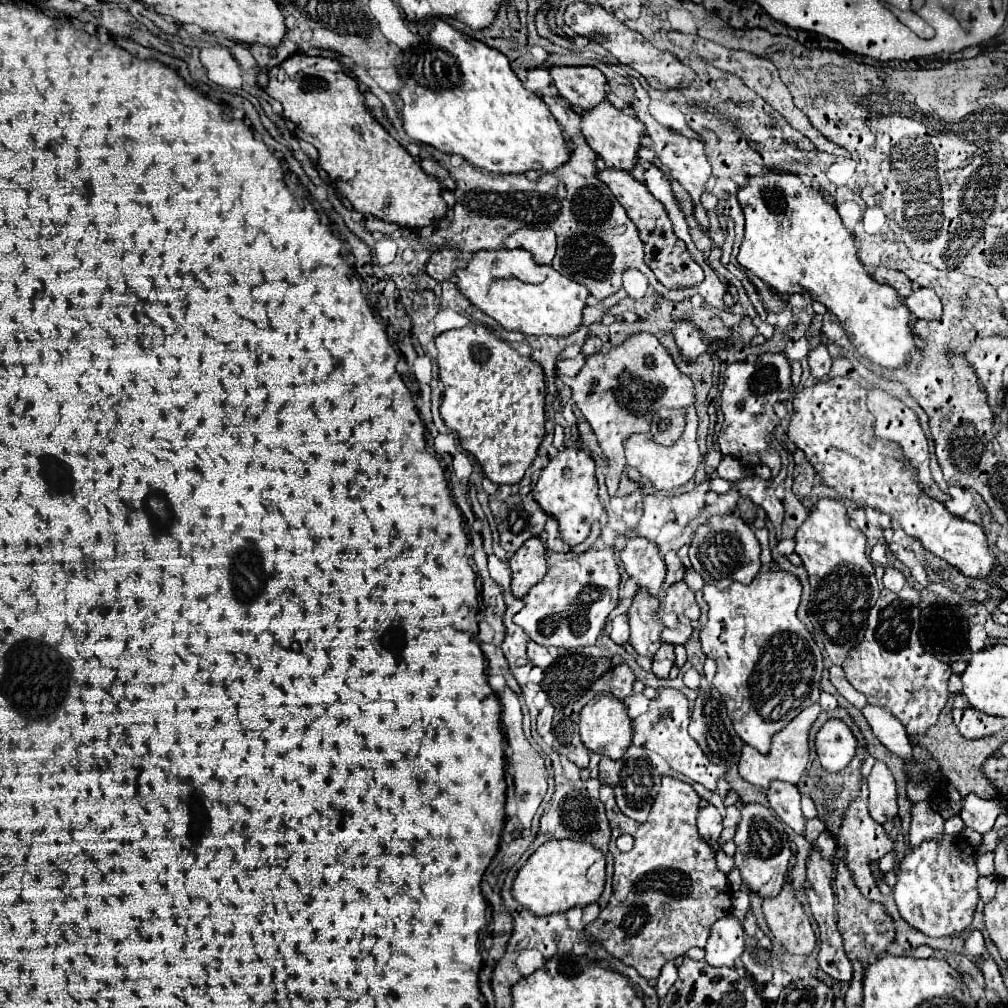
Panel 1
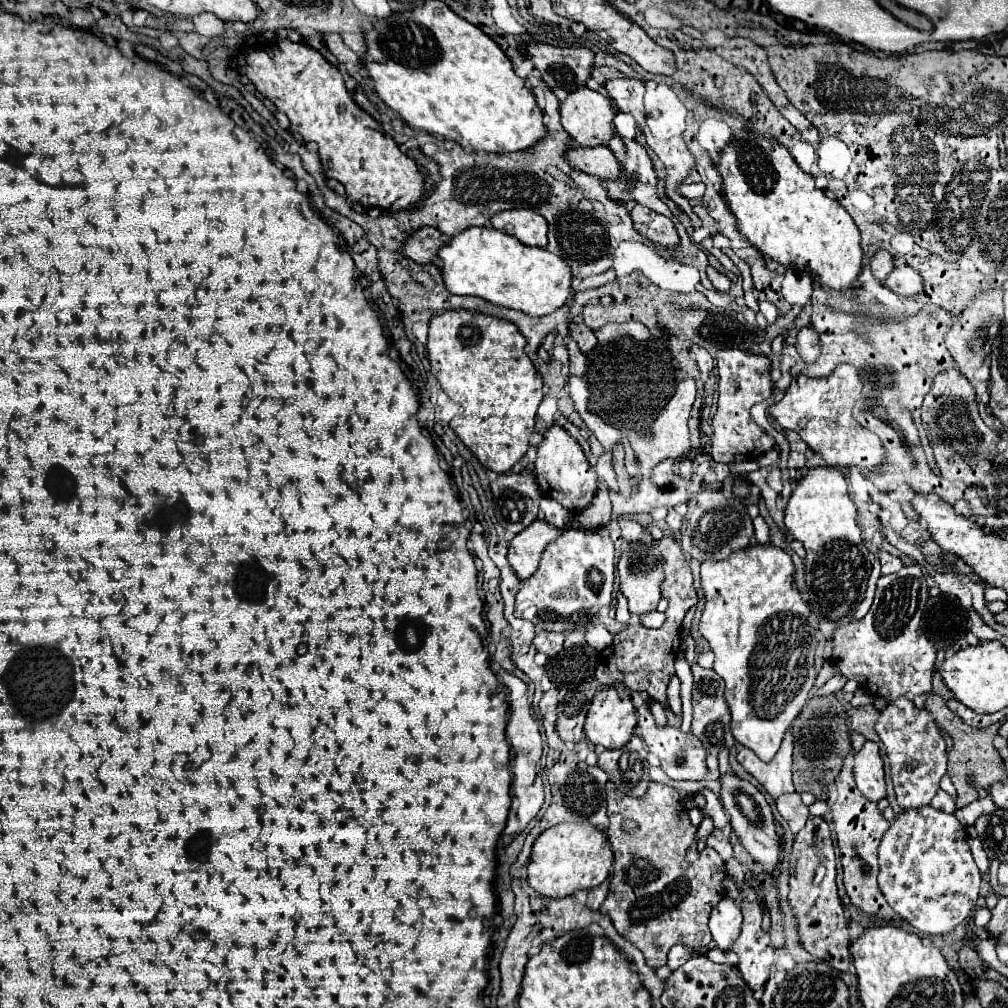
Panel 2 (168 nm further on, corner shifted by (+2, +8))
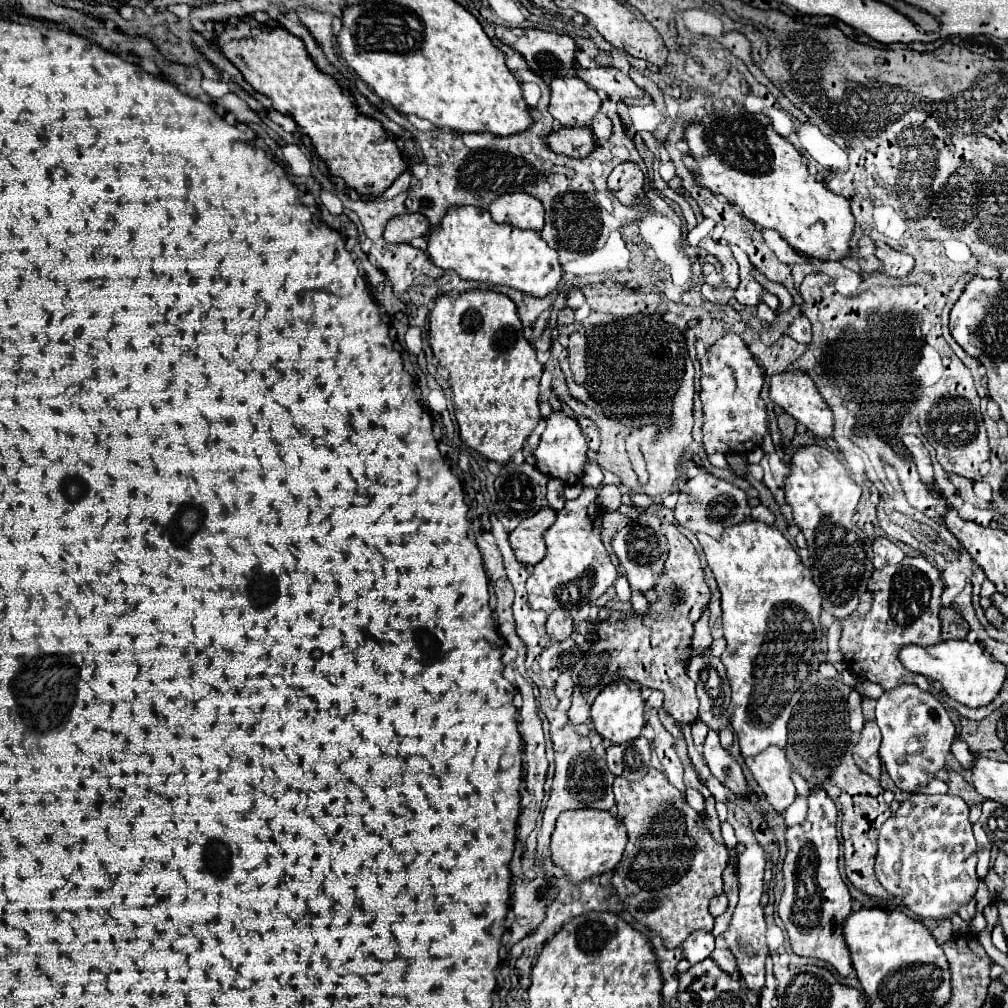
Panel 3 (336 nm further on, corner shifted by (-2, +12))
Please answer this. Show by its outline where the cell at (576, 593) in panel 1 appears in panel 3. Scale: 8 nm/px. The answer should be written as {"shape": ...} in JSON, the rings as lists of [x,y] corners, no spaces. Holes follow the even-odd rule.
{"shape":[[[584,486],[582,494],[576,500],[566,502],[566,506],[558,512],[556,522],[546,530],[544,538],[548,554],[542,562],[532,566],[532,574],[526,582],[530,608],[544,612],[558,608],[572,610],[582,602],[596,602],[616,582],[616,566],[600,540],[600,516],[590,510],[592,506],[598,506],[596,496],[596,488]]]}

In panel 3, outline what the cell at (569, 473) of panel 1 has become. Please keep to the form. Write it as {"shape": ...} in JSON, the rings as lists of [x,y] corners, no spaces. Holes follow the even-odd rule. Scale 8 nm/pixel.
{"shape":[[[562,410],[550,412],[546,422],[548,422],[546,430],[540,436],[540,444],[534,452],[536,466],[542,470],[542,474],[548,474],[552,478],[560,478],[566,484],[574,484],[576,480],[582,478],[584,464],[586,464],[586,452],[588,452],[586,436],[584,436],[580,424],[574,418],[566,416]]]}

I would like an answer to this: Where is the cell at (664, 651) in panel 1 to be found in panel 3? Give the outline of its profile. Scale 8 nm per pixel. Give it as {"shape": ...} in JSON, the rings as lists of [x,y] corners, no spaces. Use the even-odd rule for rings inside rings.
{"shape":[[[674,526],[666,528],[666,540],[670,546],[670,554],[666,558],[664,572],[656,580],[654,590],[656,590],[658,598],[654,604],[648,606],[648,614],[642,616],[634,610],[630,614],[624,614],[622,610],[610,610],[610,616],[594,628],[596,634],[590,640],[588,652],[572,668],[574,684],[576,684],[572,698],[576,698],[576,702],[582,702],[582,694],[588,694],[588,692],[598,694],[604,686],[608,686],[608,682],[612,682],[616,678],[630,678],[630,680],[638,682],[640,686],[664,692],[664,708],[670,712],[670,716],[674,720],[692,724],[698,718],[698,696],[696,696],[696,688],[692,686],[692,680],[686,674],[686,664],[692,658],[690,644],[692,644],[692,634],[694,634],[694,622],[702,616],[704,608],[710,602],[710,588],[704,582],[704,572],[702,572],[696,548],[682,532],[676,532],[676,530],[678,528],[674,528]]]}

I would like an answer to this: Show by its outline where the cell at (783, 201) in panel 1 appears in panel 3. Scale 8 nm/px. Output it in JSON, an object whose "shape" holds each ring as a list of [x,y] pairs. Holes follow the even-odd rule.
{"shape":[[[726,102],[720,108],[720,116],[708,114],[690,122],[684,130],[684,140],[690,156],[698,164],[698,168],[692,170],[696,184],[712,190],[714,194],[722,194],[730,204],[742,208],[742,214],[760,228],[776,230],[800,254],[834,262],[848,256],[848,242],[854,228],[854,216],[848,200],[828,190],[808,172],[802,154],[772,128],[772,120],[766,114],[750,114],[742,106]]]}

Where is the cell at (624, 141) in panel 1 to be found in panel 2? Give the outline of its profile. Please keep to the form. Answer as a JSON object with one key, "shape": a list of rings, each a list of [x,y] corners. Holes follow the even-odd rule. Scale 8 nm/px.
{"shape":[[[586,86],[560,104],[560,122],[580,146],[608,146],[614,136],[614,116],[612,100]]]}

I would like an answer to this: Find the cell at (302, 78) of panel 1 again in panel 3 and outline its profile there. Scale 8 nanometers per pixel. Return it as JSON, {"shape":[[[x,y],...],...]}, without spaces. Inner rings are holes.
{"shape":[[[254,18],[248,22],[238,20],[238,22],[226,22],[224,30],[218,34],[218,46],[222,54],[242,72],[244,80],[258,92],[264,94],[272,100],[274,110],[280,114],[292,116],[296,124],[302,128],[302,132],[312,140],[312,146],[318,154],[320,160],[328,166],[332,176],[342,178],[350,188],[354,188],[358,194],[382,194],[386,192],[392,182],[406,170],[406,162],[402,160],[400,150],[396,148],[394,140],[388,136],[388,132],[382,128],[378,120],[372,120],[368,116],[362,116],[356,112],[354,104],[342,94],[340,86],[332,76],[322,74],[312,58],[308,56],[304,42],[290,34],[282,26],[270,26],[270,24],[258,24]]]}

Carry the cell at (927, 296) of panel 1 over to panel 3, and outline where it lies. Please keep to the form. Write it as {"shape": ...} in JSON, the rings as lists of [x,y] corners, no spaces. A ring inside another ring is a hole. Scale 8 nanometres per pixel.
{"shape":[[[876,246],[876,258],[882,262],[884,272],[890,276],[904,276],[912,270],[914,266],[914,258],[904,254],[904,252],[896,252],[892,248],[884,250],[882,246]]]}

